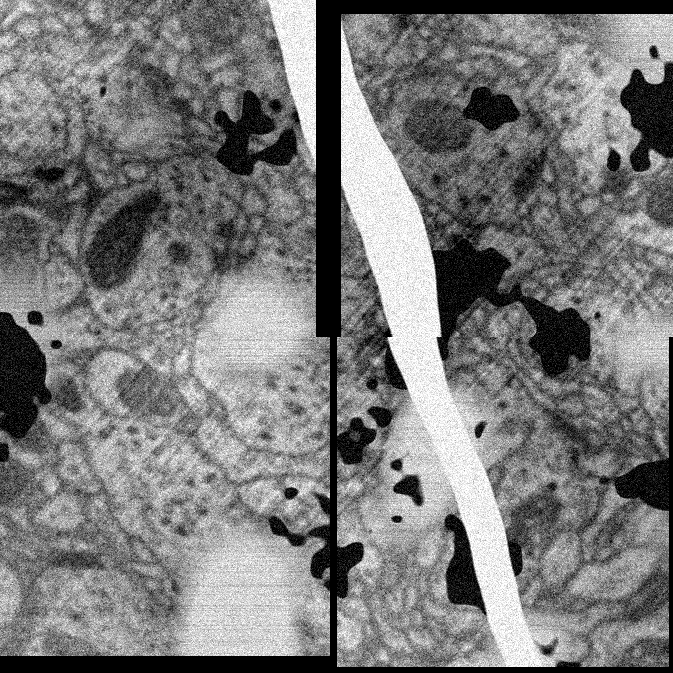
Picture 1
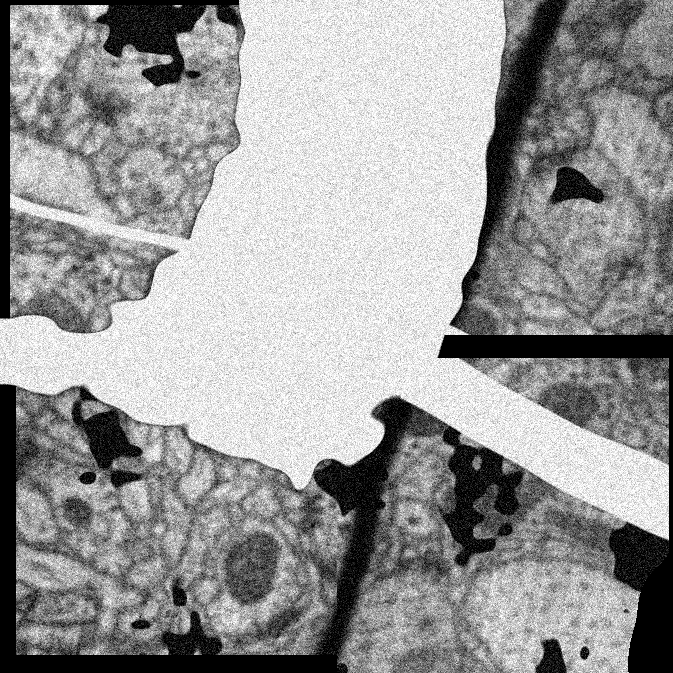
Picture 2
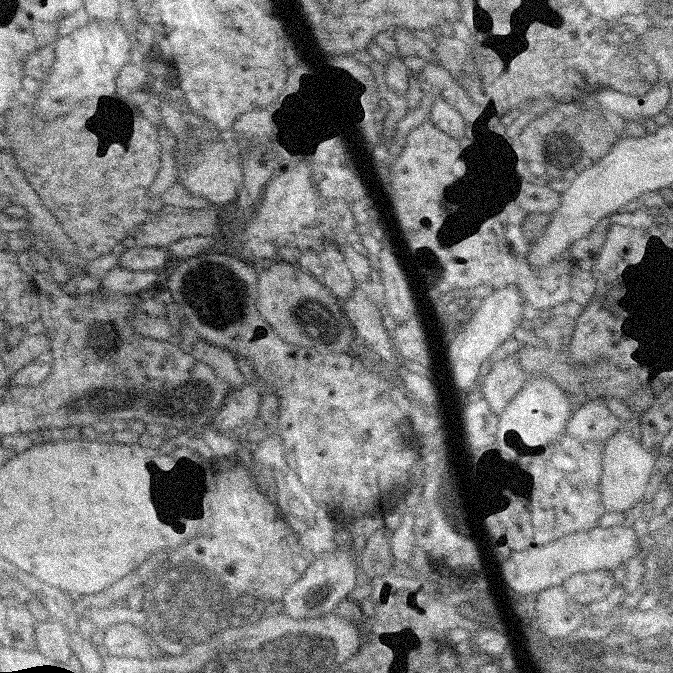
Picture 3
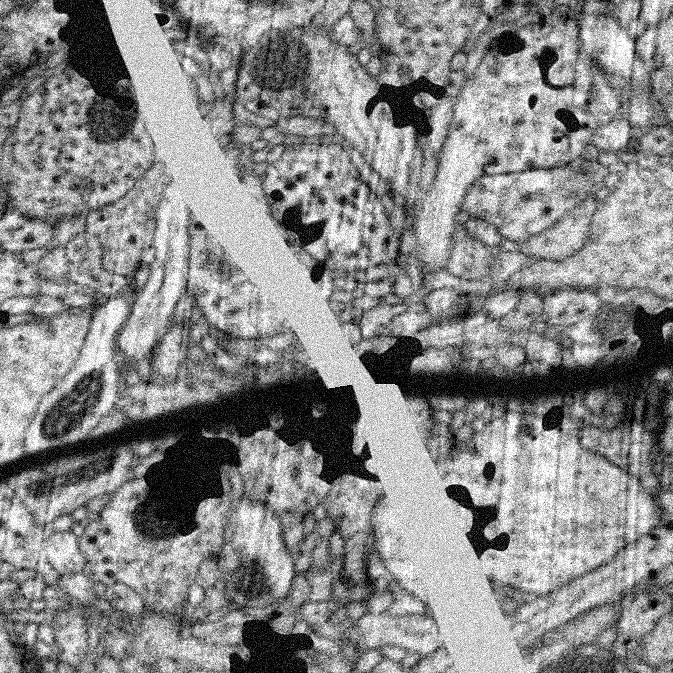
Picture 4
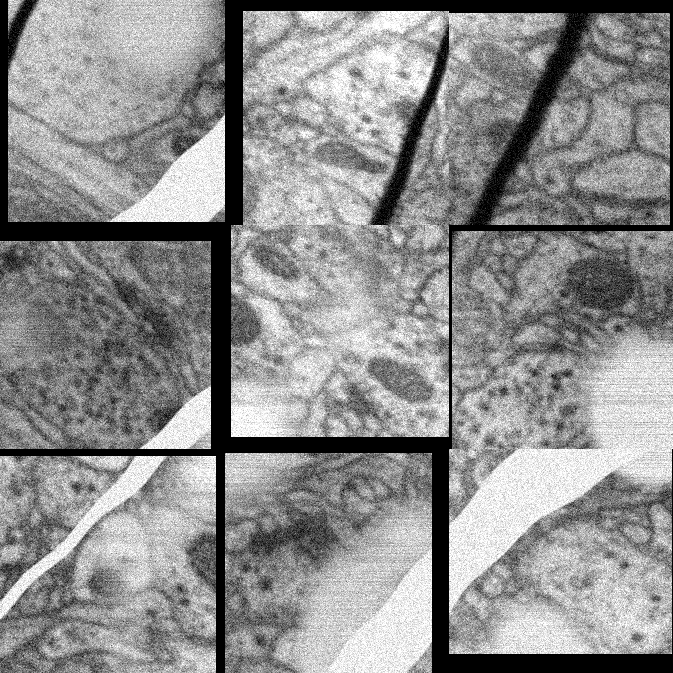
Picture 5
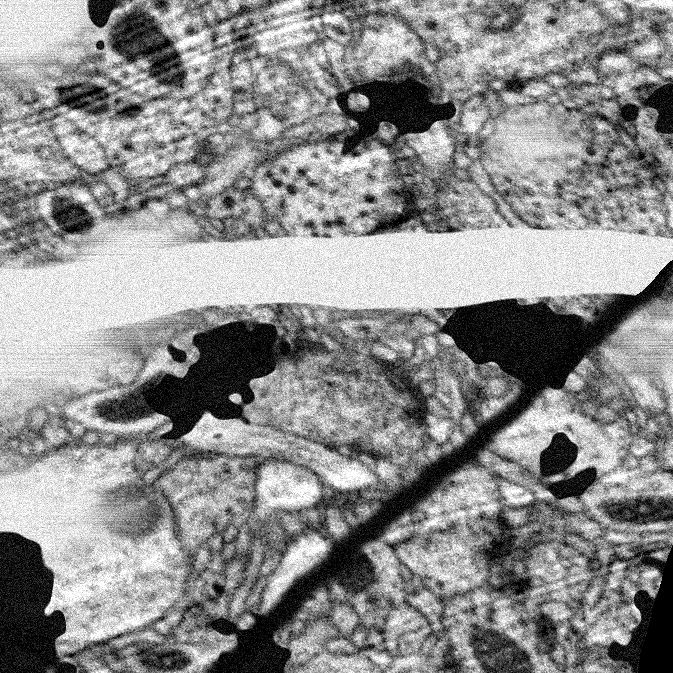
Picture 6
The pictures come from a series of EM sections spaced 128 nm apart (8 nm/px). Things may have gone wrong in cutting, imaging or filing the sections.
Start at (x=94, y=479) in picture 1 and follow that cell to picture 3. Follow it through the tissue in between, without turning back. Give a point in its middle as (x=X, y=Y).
(x=226, y=363)

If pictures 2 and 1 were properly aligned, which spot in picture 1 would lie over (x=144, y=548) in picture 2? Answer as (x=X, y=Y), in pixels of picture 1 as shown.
(x=427, y=576)

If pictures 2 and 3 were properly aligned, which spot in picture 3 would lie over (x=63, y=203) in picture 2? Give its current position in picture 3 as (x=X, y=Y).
(x=627, y=179)

